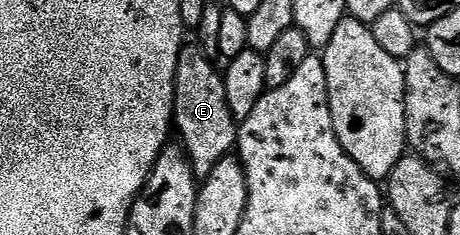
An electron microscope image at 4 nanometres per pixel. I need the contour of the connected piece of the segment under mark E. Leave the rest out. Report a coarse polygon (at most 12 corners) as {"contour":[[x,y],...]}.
{"contour":[[200,44],[175,67],[173,125],[199,179],[234,152],[225,78]]}

